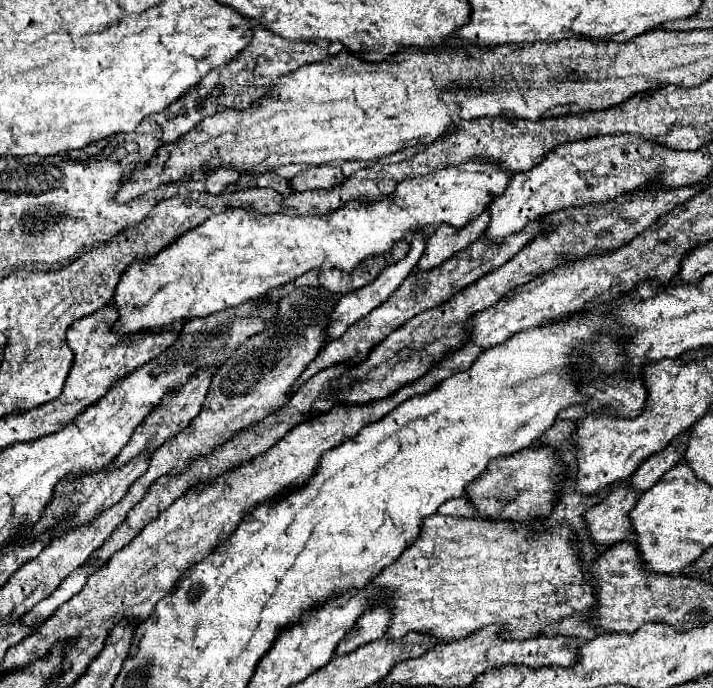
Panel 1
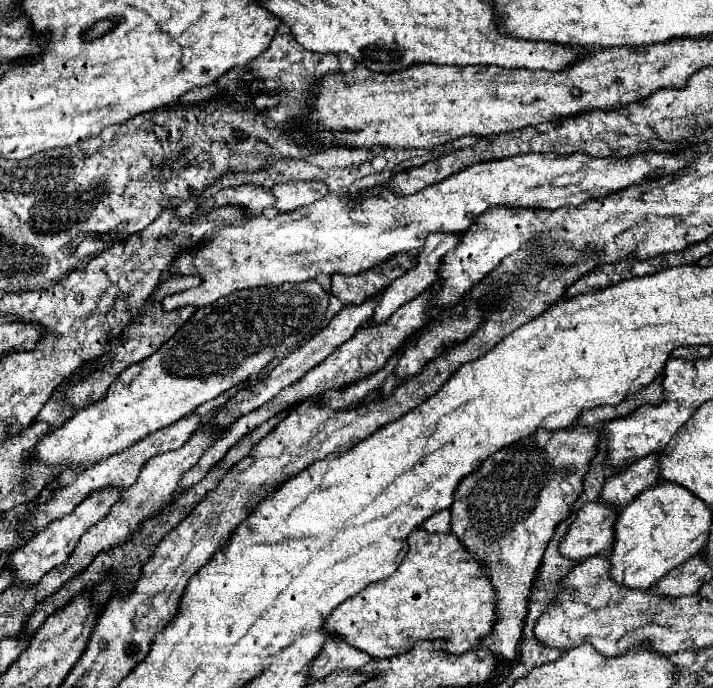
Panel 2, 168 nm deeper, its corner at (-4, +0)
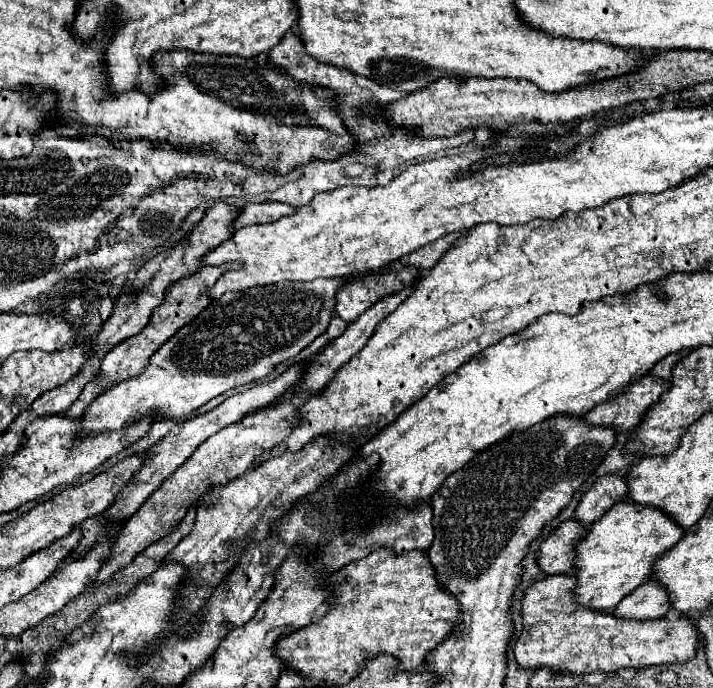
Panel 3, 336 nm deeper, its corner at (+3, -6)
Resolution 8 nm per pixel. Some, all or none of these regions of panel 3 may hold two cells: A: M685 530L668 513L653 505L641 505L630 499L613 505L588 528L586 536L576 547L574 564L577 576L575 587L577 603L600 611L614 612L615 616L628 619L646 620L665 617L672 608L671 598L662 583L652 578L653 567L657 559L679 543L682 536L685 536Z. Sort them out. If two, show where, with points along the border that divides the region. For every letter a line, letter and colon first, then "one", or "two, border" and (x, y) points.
A: two, border (651, 578), (639, 584), (627, 594), (614, 607), (614, 611)

